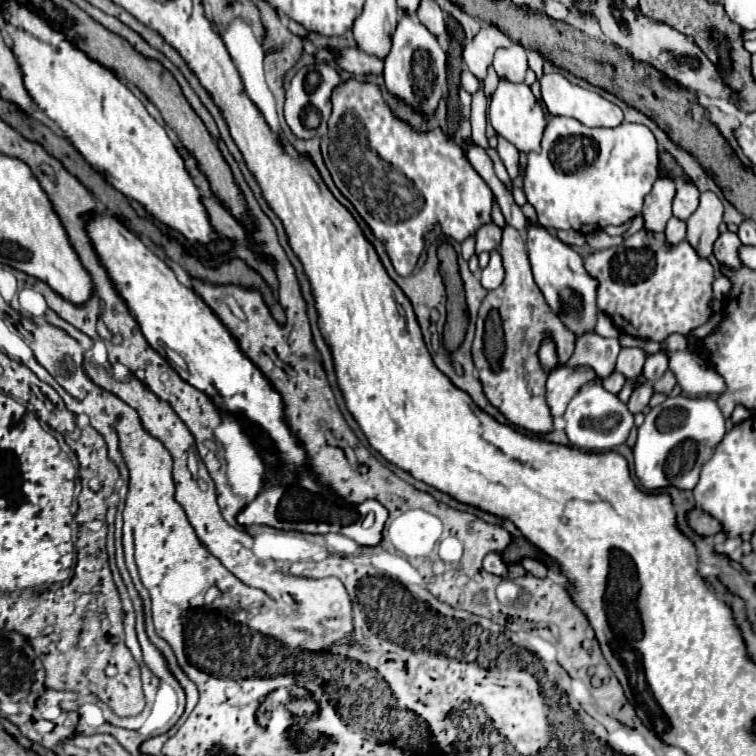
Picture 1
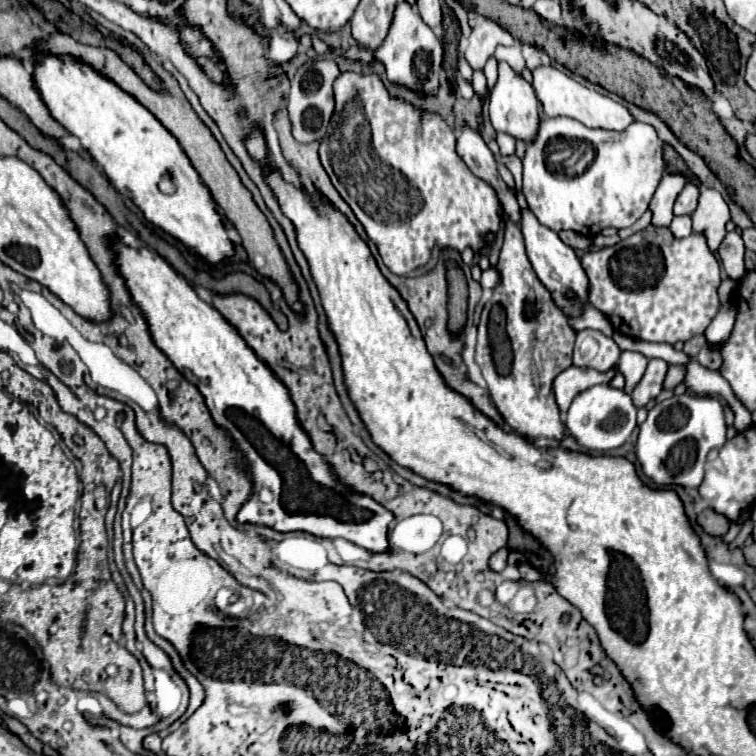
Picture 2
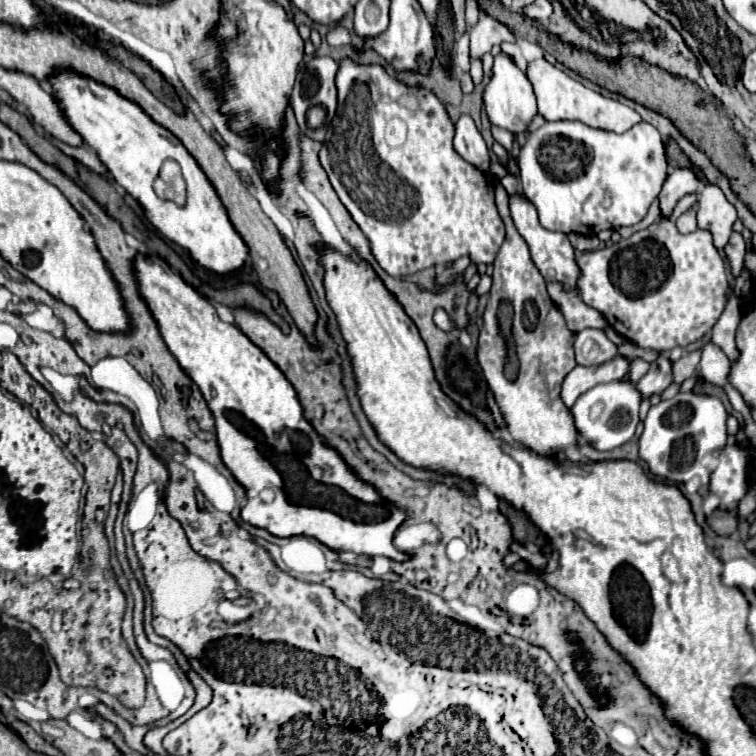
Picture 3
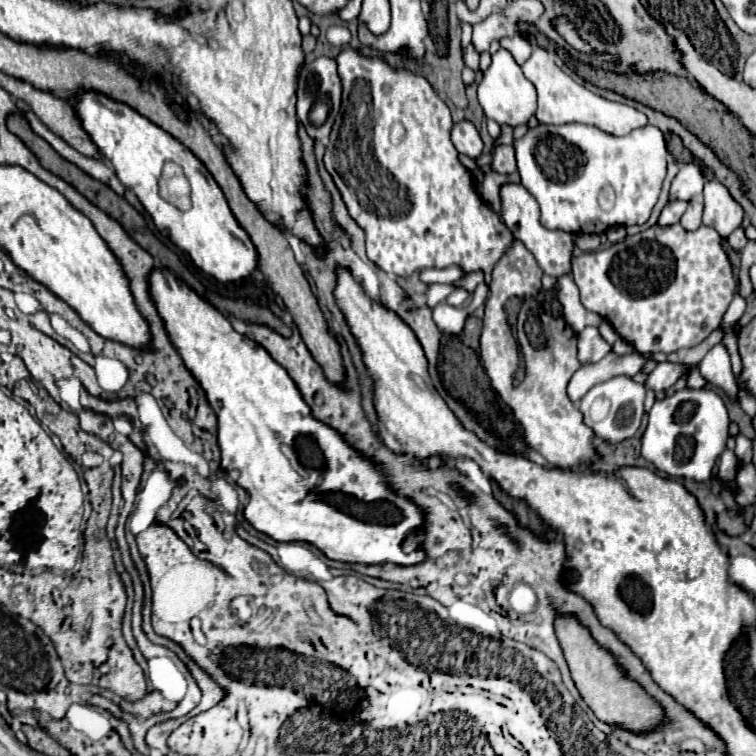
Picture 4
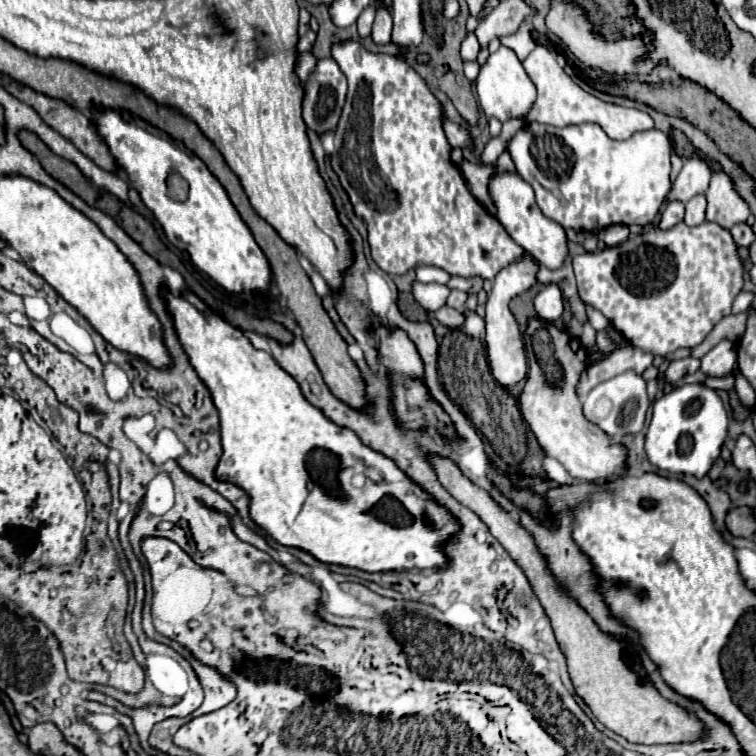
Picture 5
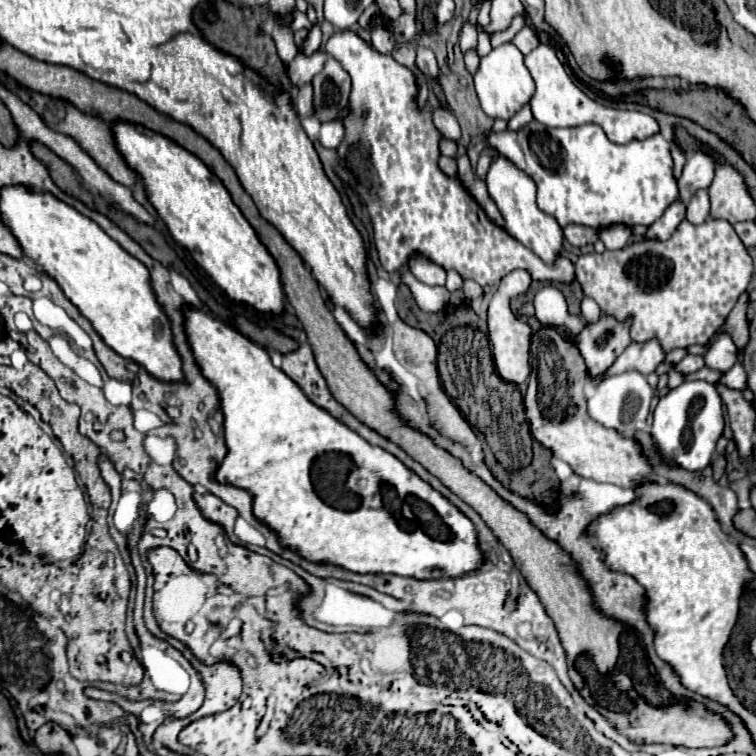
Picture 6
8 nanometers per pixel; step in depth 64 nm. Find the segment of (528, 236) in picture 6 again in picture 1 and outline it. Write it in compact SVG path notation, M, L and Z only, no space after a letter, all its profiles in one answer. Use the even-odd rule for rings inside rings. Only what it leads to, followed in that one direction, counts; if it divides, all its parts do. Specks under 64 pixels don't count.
M528 228L526 232L526 246L528 246L528 258L532 264L534 280L550 306L550 310L562 320L562 324L580 338L582 334L594 332L596 318L598 318L598 306L596 306L596 292L598 292L598 280L590 276L584 268L582 256L568 244L560 242L556 236L546 232L544 228Z

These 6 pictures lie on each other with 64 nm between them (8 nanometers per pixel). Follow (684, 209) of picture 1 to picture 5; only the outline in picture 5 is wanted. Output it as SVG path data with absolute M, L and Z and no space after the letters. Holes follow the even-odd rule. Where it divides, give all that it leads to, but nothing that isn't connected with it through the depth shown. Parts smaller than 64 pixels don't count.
M670 200L662 210L658 226L666 230L666 228L672 228L674 224L678 224L682 218L684 218L684 204L678 200Z

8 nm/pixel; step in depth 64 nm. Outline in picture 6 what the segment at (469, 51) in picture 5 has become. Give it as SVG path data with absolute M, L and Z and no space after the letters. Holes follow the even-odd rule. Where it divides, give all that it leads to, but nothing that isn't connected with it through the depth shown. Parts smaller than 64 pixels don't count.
M466 22L464 28L462 28L462 36L460 36L460 48L462 48L462 52L466 54L468 50L476 48L476 40L478 40L476 26L472 26L470 22Z

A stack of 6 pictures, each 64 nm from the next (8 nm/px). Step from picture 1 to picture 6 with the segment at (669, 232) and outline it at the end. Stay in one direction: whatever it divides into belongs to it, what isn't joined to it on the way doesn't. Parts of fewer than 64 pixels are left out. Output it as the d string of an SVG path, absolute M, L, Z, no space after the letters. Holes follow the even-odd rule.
M700 190L696 192L696 196L692 196L692 200L686 206L686 220L690 224L702 224L708 218L708 212L710 212L708 192Z

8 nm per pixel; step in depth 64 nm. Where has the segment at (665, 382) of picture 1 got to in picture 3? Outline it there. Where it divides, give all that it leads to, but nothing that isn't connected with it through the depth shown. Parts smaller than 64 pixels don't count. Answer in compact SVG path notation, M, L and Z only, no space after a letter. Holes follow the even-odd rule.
M700 350L684 354L680 360L676 360L672 364L672 378L674 378L674 382L682 384L686 378L690 378L696 372L696 368L698 368L698 360L700 360Z

